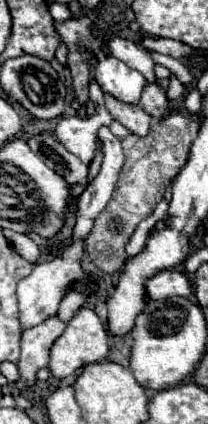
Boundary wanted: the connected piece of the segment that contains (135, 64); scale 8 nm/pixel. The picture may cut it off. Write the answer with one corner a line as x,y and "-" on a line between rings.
112,38
108,42
108,48
110,48
114,58
118,58
124,64
128,64
130,68
138,70
150,84
156,82
152,56
146,50
142,50
136,42
130,42
130,40
124,40
124,38

